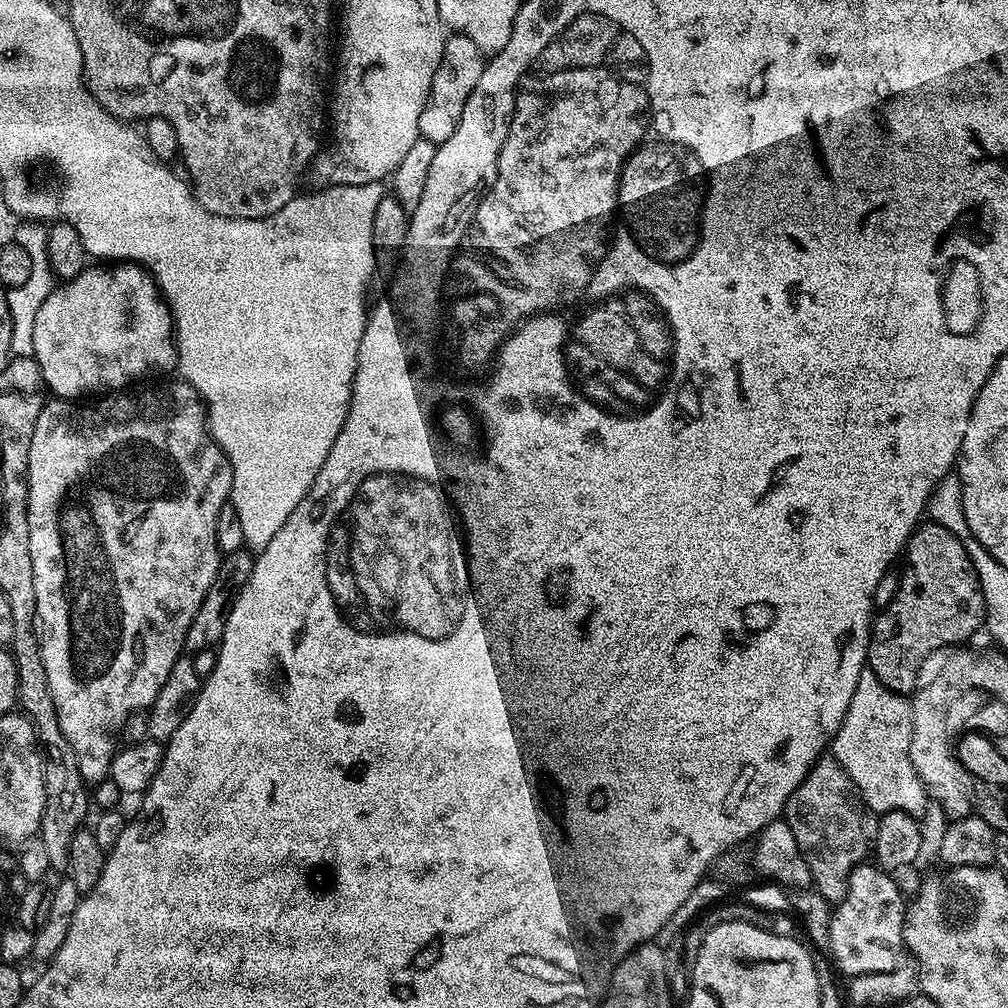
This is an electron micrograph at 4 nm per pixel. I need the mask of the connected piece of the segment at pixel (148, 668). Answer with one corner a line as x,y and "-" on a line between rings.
185,379
175,380
168,388
156,388
156,392
140,392
140,396
119,396
105,400
104,404
94,408
76,408
66,404
47,404
38,414
38,422
34,426
34,438
30,442
30,470
28,471
28,517
30,518
30,562
34,562
34,594
36,595
36,618
38,621
38,639
42,666
46,666
46,678
50,678
50,694
54,694
54,706
58,714
58,726
62,726
62,734
66,742
74,750
74,758
78,762
78,770
82,770
82,778
89,785
95,786
102,780
109,779
112,771
112,759
118,751
116,735
124,728
124,723
131,718
132,712
143,713
151,708
152,703
159,696
159,691
170,675
174,662
178,662
185,651
184,639
186,630
190,630
190,622
194,622
194,614
198,614
198,606
202,606
202,598
206,598
206,590
214,582
220,569
222,553
216,541
216,527
218,526
218,510
229,503
232,495
232,467
228,456
220,445
216,443
208,426
208,410
204,399
194,390
194,386

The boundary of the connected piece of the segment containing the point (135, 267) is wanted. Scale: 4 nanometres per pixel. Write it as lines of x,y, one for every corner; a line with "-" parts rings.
112,262
107,266
100,266
104,268
95,268
95,266
89,266
85,268
82,274
78,274
73,280
63,281
59,286
53,287
52,293
46,298
46,302
42,302
42,307
38,310
38,319
34,322
34,350
32,356
38,362
38,366
42,370
42,378
44,379
45,389
53,397
66,395
67,397
75,397
80,393
80,389
84,388
105,388
105,386
119,386
124,384
124,380
132,380
132,376
140,376
140,372
152,372
152,368
168,368
168,364
178,364
178,353
176,351
176,338
175,336
168,340
168,333
174,330
172,323
172,312
168,309
168,301
164,299
160,288
156,285
156,280
152,276
152,273
147,268
135,263
135,262

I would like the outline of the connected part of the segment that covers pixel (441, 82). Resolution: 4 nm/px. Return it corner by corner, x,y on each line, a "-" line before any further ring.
452,34
445,39
442,58
438,62
438,70
434,74
434,82
430,86
430,94
426,106
422,110
422,118
418,118
420,135
431,144
439,146
458,130
458,122
462,118
462,110
466,110
466,102
478,86
478,78
482,78
482,70
486,63
485,53
470,42
470,38

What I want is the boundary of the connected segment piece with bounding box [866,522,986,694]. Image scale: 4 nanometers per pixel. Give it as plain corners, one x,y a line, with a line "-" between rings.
921,523
908,539
907,556
908,565
899,573
892,601
875,613
866,665
882,686
901,694
917,687
920,667
931,652
947,644
963,645
960,643
970,639
986,620
980,579
961,537
950,534
946,526

